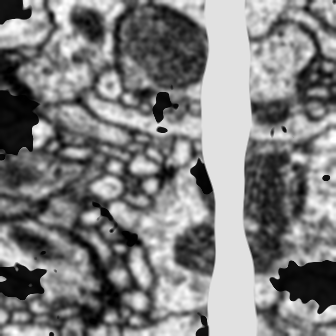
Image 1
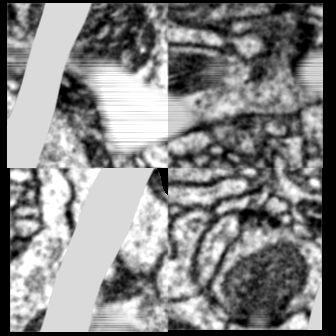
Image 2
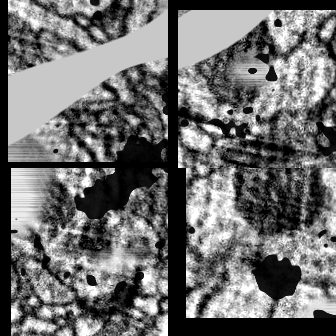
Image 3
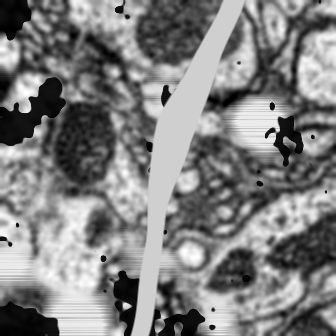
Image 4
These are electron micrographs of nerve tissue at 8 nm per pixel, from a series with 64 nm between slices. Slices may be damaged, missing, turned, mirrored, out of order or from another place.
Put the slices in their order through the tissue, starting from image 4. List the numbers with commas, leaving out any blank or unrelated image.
4, 3, 2, 1

